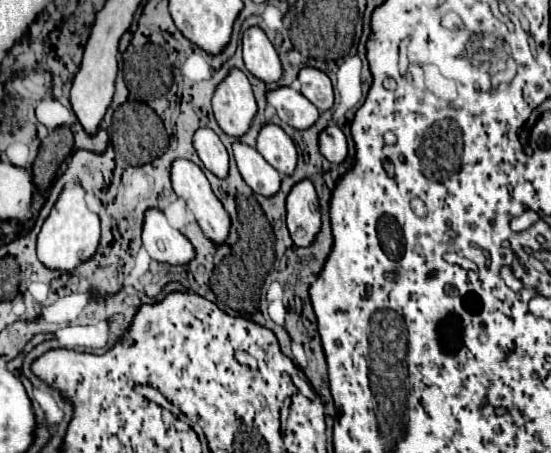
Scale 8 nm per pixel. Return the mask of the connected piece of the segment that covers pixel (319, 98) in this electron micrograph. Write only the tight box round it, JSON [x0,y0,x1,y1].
[299,67,335,113]

